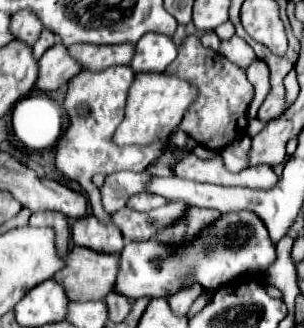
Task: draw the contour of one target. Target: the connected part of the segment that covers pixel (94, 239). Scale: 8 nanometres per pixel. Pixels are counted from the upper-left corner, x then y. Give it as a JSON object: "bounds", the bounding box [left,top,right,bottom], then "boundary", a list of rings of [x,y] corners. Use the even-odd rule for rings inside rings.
{"bounds":[72,214,124,252],"boundary":[[[94,214],[84,216],[72,226],[72,240],[76,246],[88,246],[98,252],[122,252],[124,238],[114,222],[100,222]]]}

